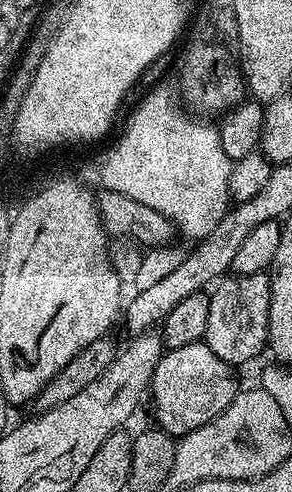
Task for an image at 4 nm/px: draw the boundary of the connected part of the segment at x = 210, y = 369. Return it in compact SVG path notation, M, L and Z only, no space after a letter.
M203 341L183 345L183 349L166 350L149 383L153 407L157 410L156 426L169 436L180 437L219 417L239 390L233 371L231 364L223 361L223 357L215 357Z

